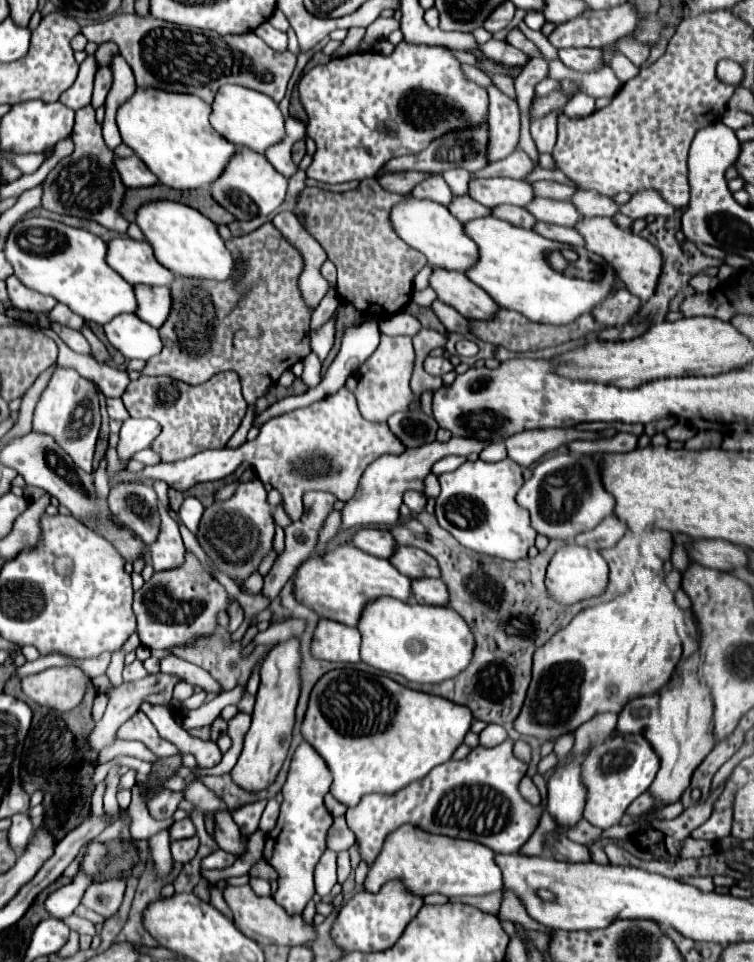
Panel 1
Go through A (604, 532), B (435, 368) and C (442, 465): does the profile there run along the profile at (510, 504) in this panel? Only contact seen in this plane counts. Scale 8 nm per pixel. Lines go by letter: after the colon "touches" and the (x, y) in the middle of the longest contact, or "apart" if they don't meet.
A: apart
B: apart
C: touches (452, 470)

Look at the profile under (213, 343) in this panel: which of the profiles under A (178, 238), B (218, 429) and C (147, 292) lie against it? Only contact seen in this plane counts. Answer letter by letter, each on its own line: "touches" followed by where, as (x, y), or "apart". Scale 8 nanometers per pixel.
A: touches (204, 281)
B: touches (205, 382)
C: touches (172, 307)

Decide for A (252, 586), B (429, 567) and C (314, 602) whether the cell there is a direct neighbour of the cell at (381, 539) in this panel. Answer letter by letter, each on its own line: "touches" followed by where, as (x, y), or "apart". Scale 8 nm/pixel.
A: apart
B: touches (395, 553)
C: touches (369, 553)

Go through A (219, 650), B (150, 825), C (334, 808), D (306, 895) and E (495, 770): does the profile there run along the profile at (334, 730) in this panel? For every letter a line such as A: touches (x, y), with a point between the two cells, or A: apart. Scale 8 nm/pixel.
A: apart
B: apart
C: touches (337, 800)
D: touches (323, 761)
E: touches (403, 789)

